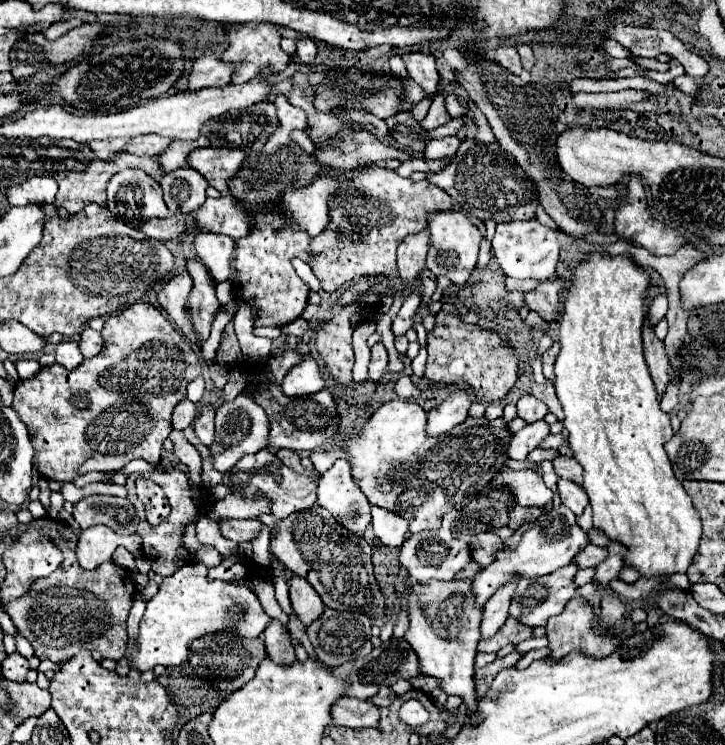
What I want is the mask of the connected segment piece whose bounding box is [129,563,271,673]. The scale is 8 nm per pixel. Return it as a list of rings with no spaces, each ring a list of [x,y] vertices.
[[[201,563],[183,565],[173,575],[165,577],[157,595],[147,601],[135,639],[137,653],[129,659],[129,667],[143,673],[155,665],[183,665],[189,659],[189,643],[193,639],[217,631],[229,631],[241,637],[259,637],[269,621],[271,617],[265,613],[251,589],[231,585],[227,581],[209,581],[207,567]]]

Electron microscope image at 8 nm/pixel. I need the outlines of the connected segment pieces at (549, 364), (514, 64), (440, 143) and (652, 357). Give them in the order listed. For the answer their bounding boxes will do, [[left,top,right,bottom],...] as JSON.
[[541,343,559,381],[495,47,521,75],[425,135,461,159],[643,327,669,393]]

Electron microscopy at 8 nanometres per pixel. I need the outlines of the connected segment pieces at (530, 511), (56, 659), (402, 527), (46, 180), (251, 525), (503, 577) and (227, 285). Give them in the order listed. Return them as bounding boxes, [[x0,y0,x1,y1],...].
[[509,505,543,531],[5,521,135,663],[371,507,407,547],[7,177,57,205],[217,519,261,543],[471,505,589,607],[215,281,233,305]]

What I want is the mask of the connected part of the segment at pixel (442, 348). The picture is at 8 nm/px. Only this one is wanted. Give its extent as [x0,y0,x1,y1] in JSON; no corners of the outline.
[427,309,519,403]

